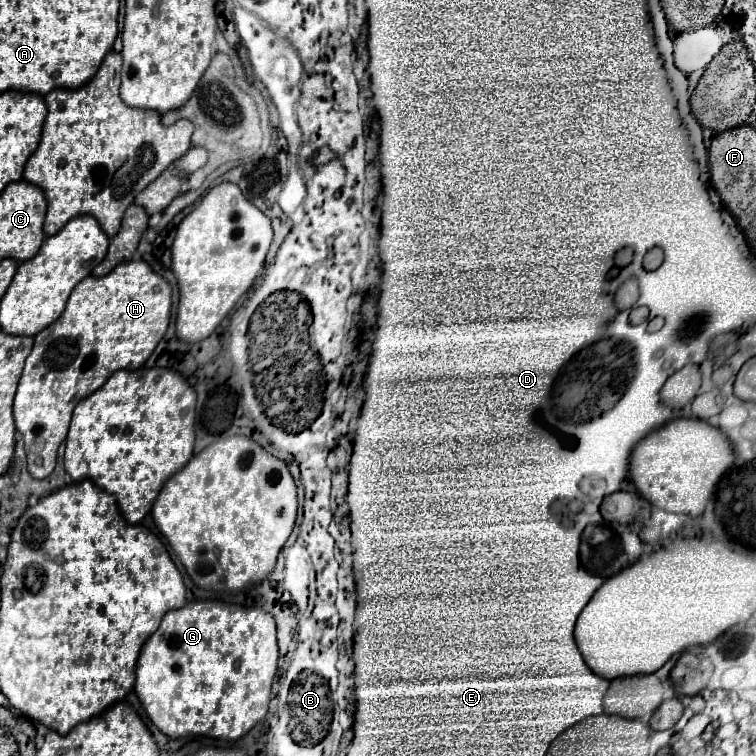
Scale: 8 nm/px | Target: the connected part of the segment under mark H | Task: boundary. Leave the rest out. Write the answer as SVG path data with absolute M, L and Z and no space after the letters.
M134 259L130 263L116 267L102 279L96 279L92 275L86 277L80 285L76 285L60 319L34 337L34 349L26 359L12 411L16 431L24 437L28 473L34 479L44 479L54 471L56 451L60 443L66 439L74 407L82 399L98 391L114 371L136 371L146 363L146 359L152 355L158 341L164 337L168 329L170 307L172 289L168 281L154 273L146 261Z

